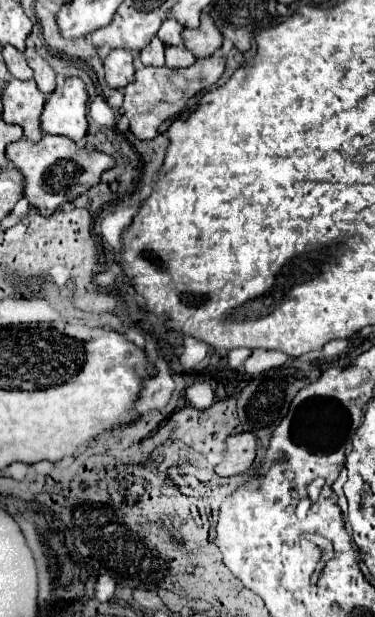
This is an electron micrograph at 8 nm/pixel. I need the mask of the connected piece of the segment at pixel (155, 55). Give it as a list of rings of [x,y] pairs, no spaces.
[[[154,35],[154,39],[140,51],[140,59],[144,65],[162,67],[164,65],[164,43]]]

